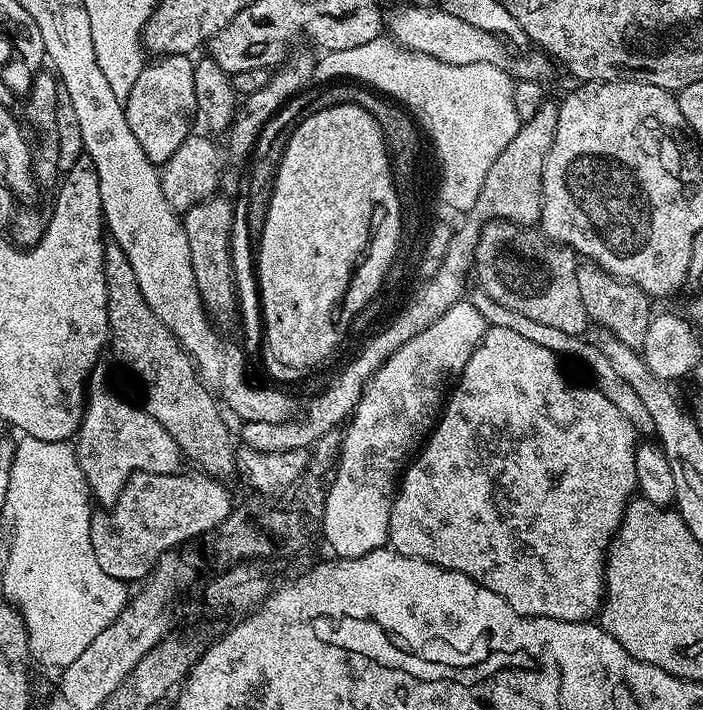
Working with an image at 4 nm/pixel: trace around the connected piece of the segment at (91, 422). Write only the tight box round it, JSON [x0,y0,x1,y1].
[74,379,182,505]

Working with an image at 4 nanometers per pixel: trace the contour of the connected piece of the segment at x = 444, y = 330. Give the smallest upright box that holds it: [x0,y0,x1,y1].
[322,299,489,558]

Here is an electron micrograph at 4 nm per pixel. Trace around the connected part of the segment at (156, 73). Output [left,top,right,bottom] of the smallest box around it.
[123,56,197,166]

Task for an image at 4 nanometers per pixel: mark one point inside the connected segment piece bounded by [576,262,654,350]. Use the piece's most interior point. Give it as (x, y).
(623, 309)

